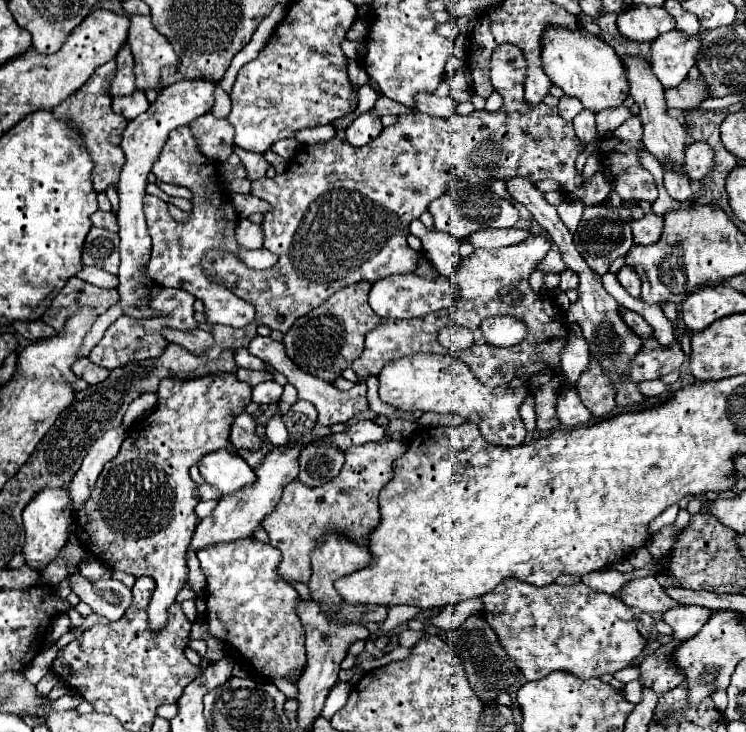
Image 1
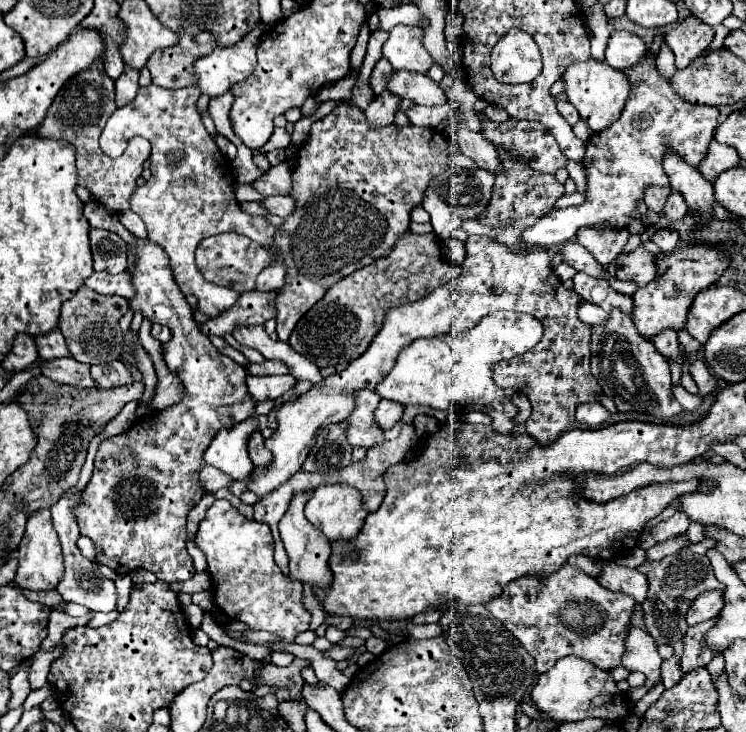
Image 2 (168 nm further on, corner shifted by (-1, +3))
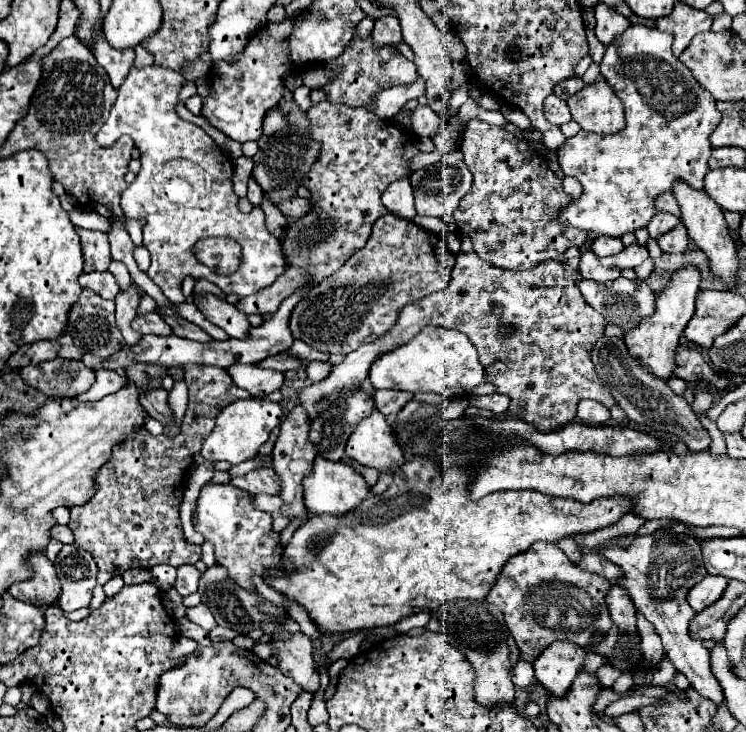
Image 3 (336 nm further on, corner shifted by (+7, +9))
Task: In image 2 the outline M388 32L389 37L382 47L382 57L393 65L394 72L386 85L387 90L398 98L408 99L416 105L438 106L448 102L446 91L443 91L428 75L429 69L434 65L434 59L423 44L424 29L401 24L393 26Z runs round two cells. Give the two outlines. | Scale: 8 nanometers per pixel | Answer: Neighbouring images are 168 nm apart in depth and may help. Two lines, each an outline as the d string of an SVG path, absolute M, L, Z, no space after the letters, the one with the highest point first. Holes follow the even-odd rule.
M396 25L388 31L382 57L393 65L394 71L428 74L434 59L423 44L424 29L413 25Z
M394 71L386 88L398 98L408 99L416 105L438 106L448 102L446 91L433 82L428 74Z

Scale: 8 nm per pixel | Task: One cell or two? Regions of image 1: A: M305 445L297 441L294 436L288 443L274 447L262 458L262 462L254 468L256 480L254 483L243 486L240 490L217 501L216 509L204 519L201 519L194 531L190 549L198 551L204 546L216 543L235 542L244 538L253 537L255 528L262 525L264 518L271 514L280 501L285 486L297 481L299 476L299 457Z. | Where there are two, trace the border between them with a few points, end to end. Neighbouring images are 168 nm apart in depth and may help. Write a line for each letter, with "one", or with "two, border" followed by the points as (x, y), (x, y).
A: one

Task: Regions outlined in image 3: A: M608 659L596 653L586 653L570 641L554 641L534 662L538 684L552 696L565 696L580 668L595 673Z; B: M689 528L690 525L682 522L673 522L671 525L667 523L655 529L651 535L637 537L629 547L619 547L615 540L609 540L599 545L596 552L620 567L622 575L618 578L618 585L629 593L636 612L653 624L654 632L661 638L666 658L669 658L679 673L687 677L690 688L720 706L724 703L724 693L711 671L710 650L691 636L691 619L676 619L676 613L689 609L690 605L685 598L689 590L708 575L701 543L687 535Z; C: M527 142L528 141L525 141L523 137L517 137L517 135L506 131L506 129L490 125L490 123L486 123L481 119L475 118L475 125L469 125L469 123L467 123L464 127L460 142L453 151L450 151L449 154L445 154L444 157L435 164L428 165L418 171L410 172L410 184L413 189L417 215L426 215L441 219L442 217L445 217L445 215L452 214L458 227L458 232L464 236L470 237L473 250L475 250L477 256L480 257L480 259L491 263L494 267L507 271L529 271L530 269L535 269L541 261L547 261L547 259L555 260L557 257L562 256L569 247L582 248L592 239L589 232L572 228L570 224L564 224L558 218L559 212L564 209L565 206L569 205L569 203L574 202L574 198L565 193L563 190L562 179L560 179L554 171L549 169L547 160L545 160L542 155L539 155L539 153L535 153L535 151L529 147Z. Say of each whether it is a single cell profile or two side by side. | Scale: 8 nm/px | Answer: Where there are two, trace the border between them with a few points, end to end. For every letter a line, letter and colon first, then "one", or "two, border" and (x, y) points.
A: one
B: one
C: two, border (457, 146), (462, 153), (462, 161), (472, 175), (472, 183), (466, 195), (452, 213)

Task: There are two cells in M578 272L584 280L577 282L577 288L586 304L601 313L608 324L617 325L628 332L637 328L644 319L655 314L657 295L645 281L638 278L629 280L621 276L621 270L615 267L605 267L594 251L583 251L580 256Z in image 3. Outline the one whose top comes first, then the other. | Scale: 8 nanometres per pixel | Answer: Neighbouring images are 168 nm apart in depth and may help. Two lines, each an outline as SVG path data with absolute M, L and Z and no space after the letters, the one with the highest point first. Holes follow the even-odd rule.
M583 251L580 256L578 272L584 280L593 280L597 283L614 281L621 276L621 270L615 267L605 267L600 263L600 258L594 251Z
M620 276L618 279L606 283L581 280L577 282L577 288L581 291L581 296L585 299L586 304L601 313L608 324L617 325L625 332L637 328L644 319L655 314L657 295L645 281L638 278L629 280Z

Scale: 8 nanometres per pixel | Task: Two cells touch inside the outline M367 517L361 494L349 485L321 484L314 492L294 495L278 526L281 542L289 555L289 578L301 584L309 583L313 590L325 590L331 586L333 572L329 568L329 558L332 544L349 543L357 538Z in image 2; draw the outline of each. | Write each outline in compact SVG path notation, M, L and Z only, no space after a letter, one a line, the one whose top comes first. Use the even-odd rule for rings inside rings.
M320 485L313 492L311 499L307 501L304 507L304 513L311 526L321 531L330 543L352 541L357 538L361 528L365 524L365 518L368 517L368 511L365 510L361 494L354 487L349 485Z
M313 492L296 494L292 497L289 510L281 519L278 529L281 542L289 555L289 578L300 581L301 584L309 583L313 590L325 590L332 584L333 572L329 568L329 558L332 553L332 543L327 541L325 535L317 530L306 519L304 507L311 499Z

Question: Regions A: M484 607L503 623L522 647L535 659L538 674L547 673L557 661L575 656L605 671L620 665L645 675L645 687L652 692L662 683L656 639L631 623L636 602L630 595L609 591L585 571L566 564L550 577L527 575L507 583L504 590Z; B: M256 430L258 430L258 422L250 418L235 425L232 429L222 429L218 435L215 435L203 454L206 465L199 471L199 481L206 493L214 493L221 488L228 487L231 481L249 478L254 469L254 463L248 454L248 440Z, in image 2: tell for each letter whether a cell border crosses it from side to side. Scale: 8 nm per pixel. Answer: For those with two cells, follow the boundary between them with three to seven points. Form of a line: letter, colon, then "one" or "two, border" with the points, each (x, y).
A: two, border (631, 624), (624, 638), (625, 650), (621, 656), (622, 664)
B: two, border (206, 465), (212, 464), (216, 466), (233, 480)

